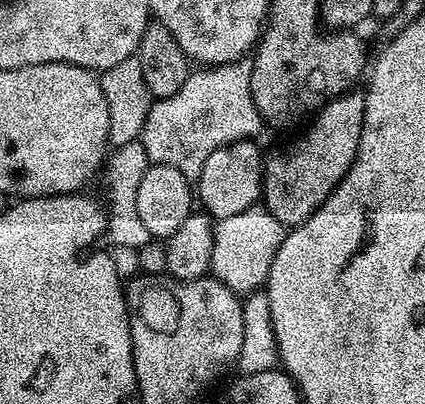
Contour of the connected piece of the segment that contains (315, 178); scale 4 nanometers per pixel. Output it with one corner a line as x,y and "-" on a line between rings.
357,93
342,94
324,104
314,115
315,123
292,146
266,155
261,202
285,227
307,222
349,172
361,144
365,120
365,97

